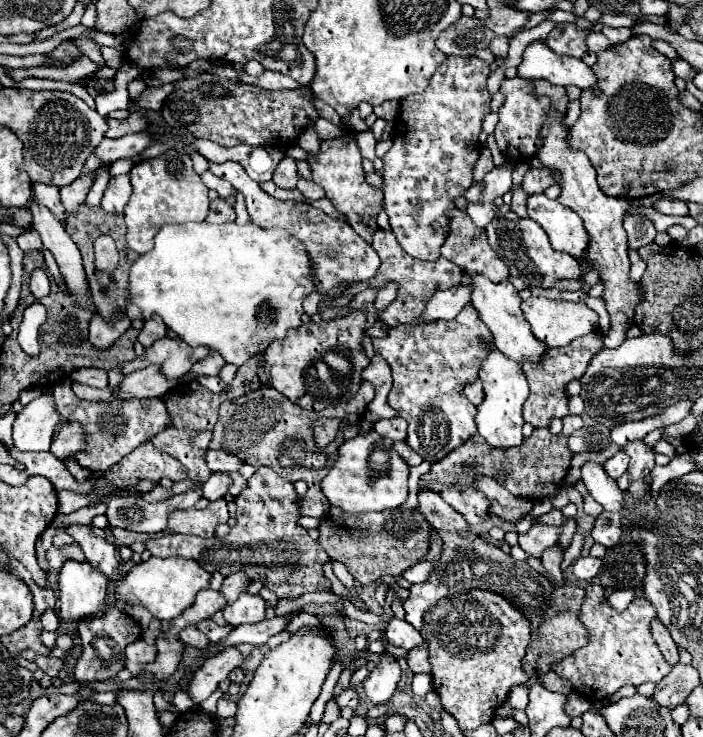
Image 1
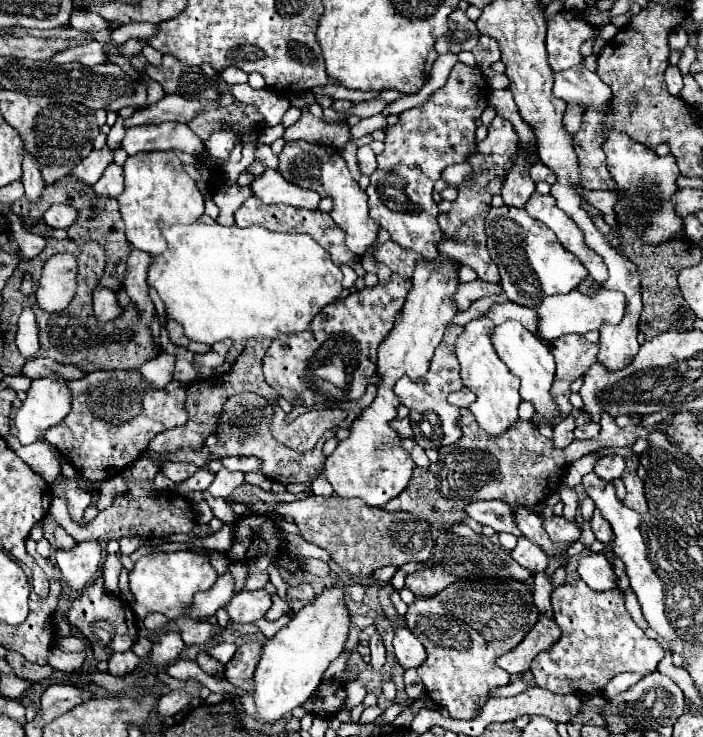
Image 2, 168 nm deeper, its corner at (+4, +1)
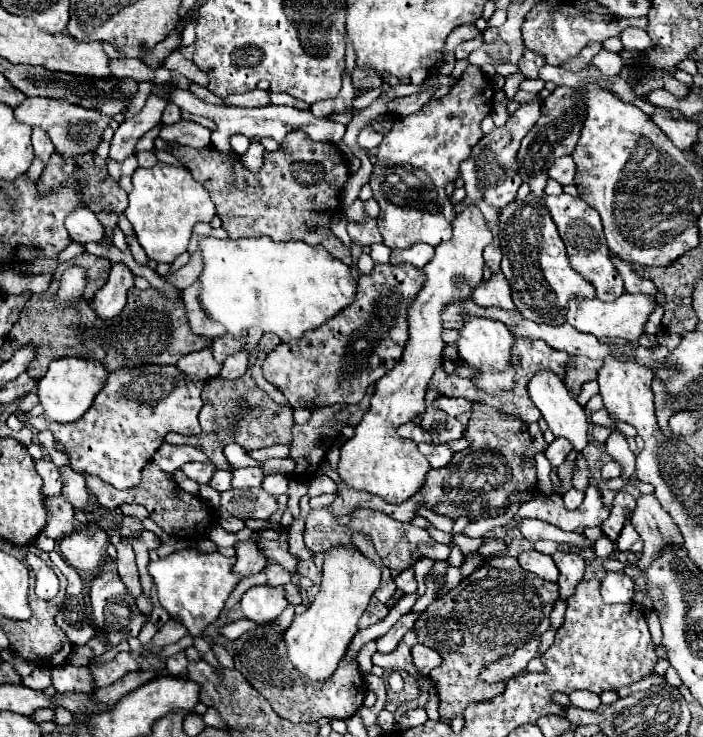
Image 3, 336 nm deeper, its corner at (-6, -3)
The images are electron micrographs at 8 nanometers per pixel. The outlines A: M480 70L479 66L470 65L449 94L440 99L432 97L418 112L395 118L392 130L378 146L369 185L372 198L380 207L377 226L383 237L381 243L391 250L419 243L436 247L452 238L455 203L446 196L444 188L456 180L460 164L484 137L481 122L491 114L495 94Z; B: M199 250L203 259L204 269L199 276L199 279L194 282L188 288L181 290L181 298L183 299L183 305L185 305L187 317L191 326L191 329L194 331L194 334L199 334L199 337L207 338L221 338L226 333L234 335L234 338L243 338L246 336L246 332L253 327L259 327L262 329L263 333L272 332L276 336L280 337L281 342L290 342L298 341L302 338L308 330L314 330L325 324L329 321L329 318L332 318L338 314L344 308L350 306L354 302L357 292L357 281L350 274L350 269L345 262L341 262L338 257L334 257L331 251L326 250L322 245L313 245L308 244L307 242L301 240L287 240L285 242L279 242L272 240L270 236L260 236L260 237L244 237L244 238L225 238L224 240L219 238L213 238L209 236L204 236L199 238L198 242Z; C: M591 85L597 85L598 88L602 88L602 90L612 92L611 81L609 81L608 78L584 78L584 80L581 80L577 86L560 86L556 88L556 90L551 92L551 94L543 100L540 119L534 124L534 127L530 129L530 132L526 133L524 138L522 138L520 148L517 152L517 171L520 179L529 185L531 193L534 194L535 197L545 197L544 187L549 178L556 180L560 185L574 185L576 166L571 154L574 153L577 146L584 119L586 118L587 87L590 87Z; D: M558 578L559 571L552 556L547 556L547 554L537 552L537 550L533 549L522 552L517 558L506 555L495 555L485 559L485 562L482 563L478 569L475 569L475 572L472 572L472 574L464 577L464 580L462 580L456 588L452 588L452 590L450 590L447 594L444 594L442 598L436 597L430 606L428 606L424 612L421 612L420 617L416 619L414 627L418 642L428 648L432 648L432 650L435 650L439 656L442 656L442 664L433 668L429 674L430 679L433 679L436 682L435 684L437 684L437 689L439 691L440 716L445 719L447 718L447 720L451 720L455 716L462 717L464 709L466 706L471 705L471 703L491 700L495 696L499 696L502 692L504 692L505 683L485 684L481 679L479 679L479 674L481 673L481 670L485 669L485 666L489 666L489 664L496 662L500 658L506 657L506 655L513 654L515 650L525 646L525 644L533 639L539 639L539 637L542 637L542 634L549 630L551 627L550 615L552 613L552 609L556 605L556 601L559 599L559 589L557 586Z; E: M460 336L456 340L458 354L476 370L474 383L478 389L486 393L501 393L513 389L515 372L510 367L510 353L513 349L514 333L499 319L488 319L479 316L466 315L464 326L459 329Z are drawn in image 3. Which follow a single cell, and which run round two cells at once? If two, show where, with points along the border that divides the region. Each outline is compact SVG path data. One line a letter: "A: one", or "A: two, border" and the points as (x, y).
A: one
B: two, border (199, 279), (200, 293), (198, 300), (202, 308), (217, 320), (227, 332)
C: two, border (570, 155), (561, 155), (546, 169), (549, 177)
D: two, border (517, 558), (517, 561), (526, 570), (535, 573), (544, 580), (556, 583)
E: one

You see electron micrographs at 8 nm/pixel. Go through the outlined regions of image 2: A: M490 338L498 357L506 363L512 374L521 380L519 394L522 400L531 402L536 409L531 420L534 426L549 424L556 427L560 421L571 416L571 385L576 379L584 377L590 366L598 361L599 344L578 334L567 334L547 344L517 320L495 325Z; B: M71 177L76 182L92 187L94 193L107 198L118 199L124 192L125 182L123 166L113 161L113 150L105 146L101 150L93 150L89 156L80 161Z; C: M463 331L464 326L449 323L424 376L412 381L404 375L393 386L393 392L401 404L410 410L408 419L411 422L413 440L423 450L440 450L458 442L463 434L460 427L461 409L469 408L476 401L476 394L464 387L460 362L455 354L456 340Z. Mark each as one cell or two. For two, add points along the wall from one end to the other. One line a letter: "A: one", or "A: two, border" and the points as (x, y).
A: two, border (550, 344), (554, 359), (554, 375), (549, 394), (558, 412), (549, 420), (536, 411)
B: two, border (112, 160), (102, 173), (93, 186)
C: two, border (463, 387), (452, 391), (446, 398), (450, 403), (461, 408)

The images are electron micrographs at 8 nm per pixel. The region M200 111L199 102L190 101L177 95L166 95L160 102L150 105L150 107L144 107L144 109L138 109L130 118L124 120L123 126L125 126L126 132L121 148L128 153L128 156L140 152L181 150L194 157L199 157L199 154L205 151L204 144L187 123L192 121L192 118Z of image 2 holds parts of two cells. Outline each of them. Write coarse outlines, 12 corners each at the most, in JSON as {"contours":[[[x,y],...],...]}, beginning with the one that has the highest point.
{"contours":[[[177,95],[138,109],[125,129],[161,122],[188,123],[199,102]],[[182,122],[126,129],[128,156],[181,150],[199,157],[199,136]]]}

